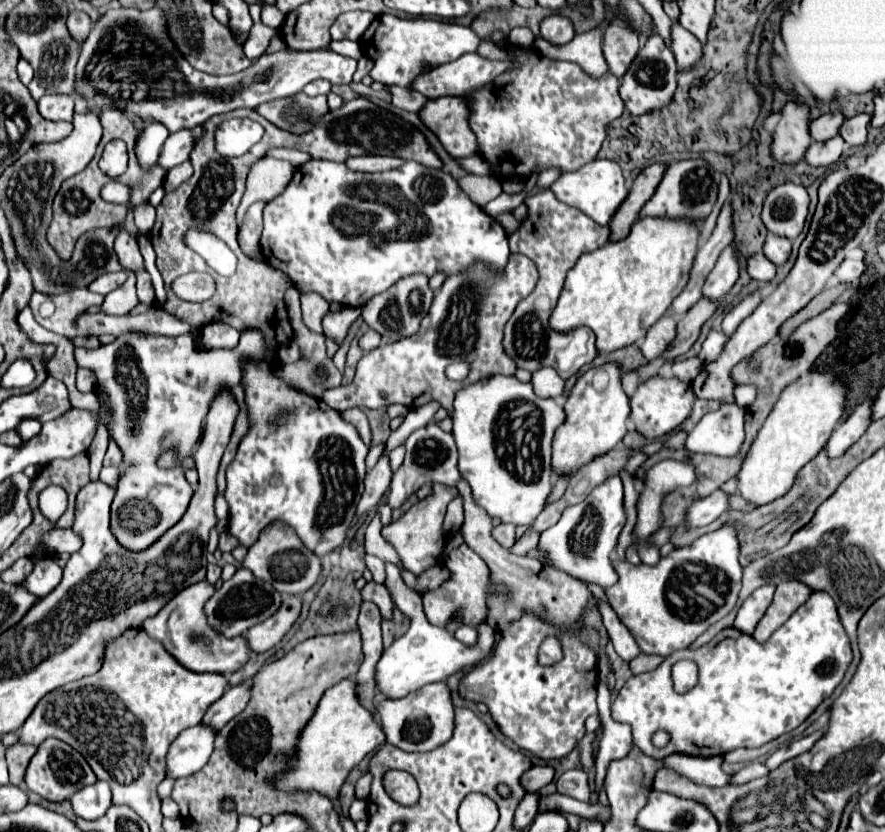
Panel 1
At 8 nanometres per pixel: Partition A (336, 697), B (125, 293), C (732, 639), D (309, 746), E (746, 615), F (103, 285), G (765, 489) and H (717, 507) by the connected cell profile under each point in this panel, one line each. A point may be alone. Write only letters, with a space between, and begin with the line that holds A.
A D
B
C
E
F
G
H

